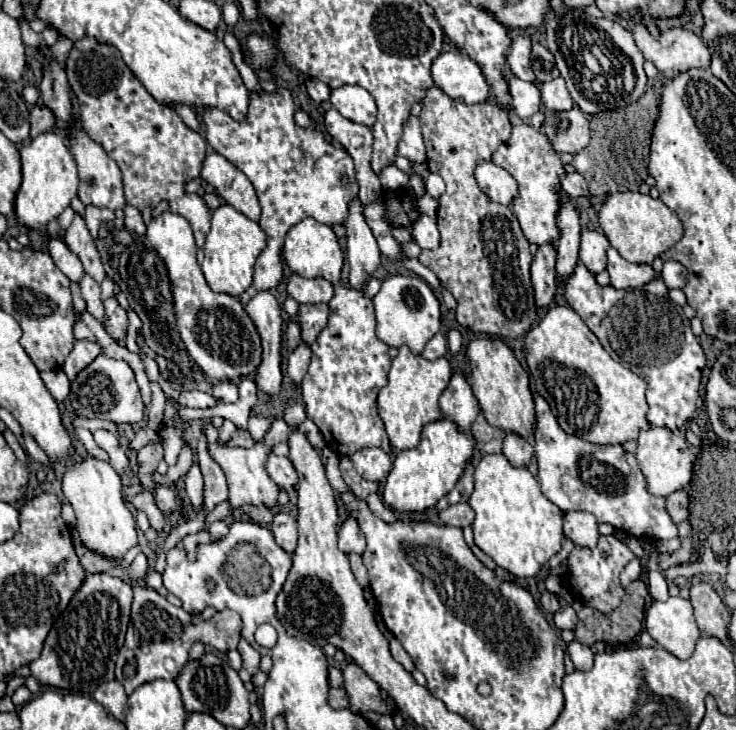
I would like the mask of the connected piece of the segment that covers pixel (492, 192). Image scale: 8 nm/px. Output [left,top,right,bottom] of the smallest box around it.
[476,162,518,206]

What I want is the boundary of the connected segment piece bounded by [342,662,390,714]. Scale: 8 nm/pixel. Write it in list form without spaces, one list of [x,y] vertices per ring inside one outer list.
[[[350,662],[344,670],[344,688],[350,696],[350,710],[356,714],[364,714],[368,710],[380,712],[380,714],[390,714],[386,708],[386,702],[380,696],[378,684],[354,662]]]

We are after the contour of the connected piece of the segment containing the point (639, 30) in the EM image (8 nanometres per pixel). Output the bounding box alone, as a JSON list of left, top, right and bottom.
[630,22,710,80]

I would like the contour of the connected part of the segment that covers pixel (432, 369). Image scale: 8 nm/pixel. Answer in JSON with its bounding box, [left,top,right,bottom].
[378,346,452,452]

